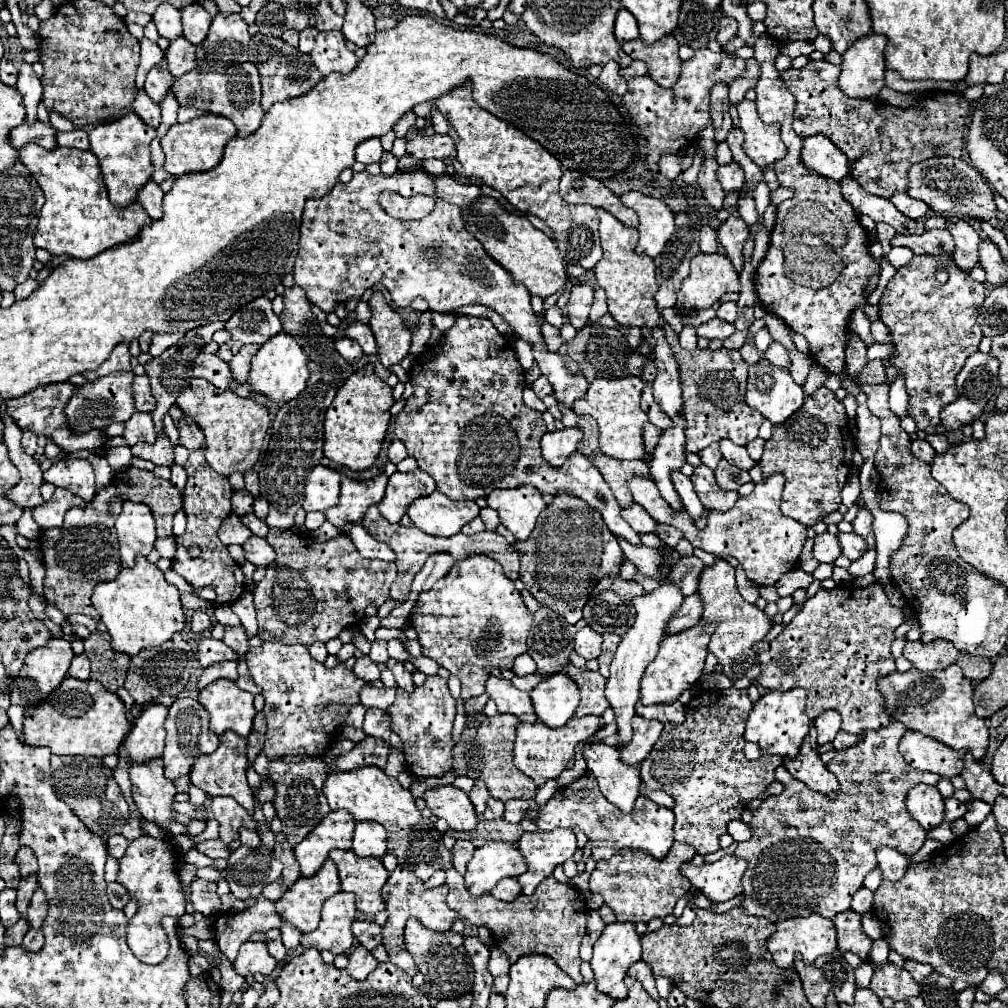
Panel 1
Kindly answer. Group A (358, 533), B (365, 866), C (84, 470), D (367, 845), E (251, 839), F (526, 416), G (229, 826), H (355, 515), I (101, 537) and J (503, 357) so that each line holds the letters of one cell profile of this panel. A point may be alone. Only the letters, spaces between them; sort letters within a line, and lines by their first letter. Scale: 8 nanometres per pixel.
A
B
C
D
E
F J
G
H
I

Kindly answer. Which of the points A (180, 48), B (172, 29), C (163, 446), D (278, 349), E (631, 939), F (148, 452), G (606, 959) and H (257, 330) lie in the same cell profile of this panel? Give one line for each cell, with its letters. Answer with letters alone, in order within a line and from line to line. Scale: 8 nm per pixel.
A
B
C F
D
E G
H

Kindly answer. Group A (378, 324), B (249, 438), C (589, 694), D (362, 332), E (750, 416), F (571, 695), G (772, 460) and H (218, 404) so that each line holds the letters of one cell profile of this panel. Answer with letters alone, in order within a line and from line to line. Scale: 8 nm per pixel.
A
B H
C
D
E
F
G

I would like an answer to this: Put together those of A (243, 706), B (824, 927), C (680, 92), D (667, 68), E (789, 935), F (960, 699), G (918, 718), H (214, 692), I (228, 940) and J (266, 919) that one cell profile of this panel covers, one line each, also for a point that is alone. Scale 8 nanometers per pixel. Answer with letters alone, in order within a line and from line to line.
A H
B E
C
D
F G
I J

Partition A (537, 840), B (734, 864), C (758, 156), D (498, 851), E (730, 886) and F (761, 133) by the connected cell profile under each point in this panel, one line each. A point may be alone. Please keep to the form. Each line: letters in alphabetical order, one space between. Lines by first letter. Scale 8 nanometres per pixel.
A
B E
C F
D

